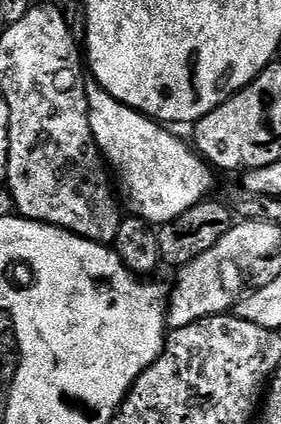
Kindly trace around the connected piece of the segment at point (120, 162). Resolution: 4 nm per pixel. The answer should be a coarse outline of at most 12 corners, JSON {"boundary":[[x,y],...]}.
{"boundary":[[85,82],[94,141],[133,212],[169,223],[213,194],[213,168]]}

